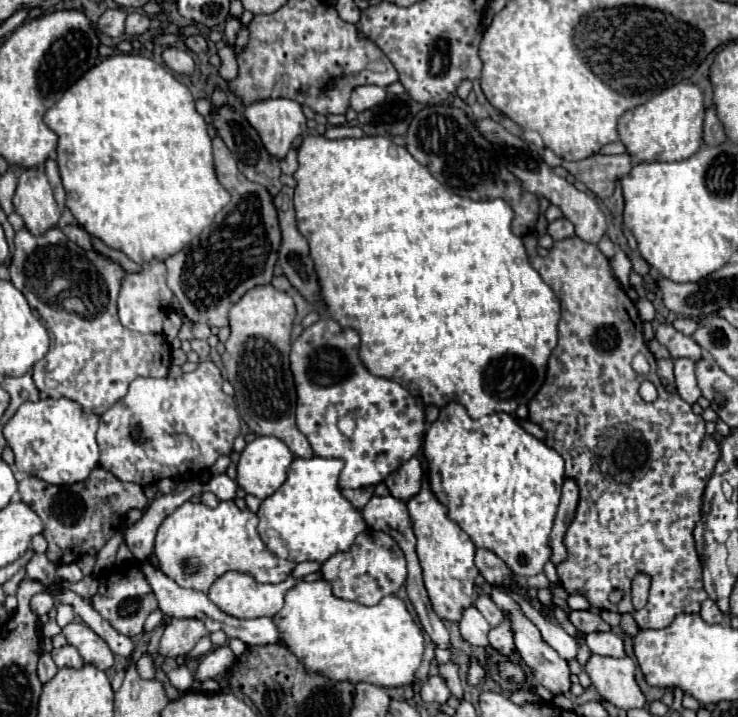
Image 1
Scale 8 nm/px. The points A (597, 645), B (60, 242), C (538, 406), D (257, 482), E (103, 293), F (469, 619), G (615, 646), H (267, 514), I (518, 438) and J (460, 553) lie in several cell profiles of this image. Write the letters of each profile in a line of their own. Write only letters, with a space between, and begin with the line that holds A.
A G
B E
C
D
F
H
I
J

